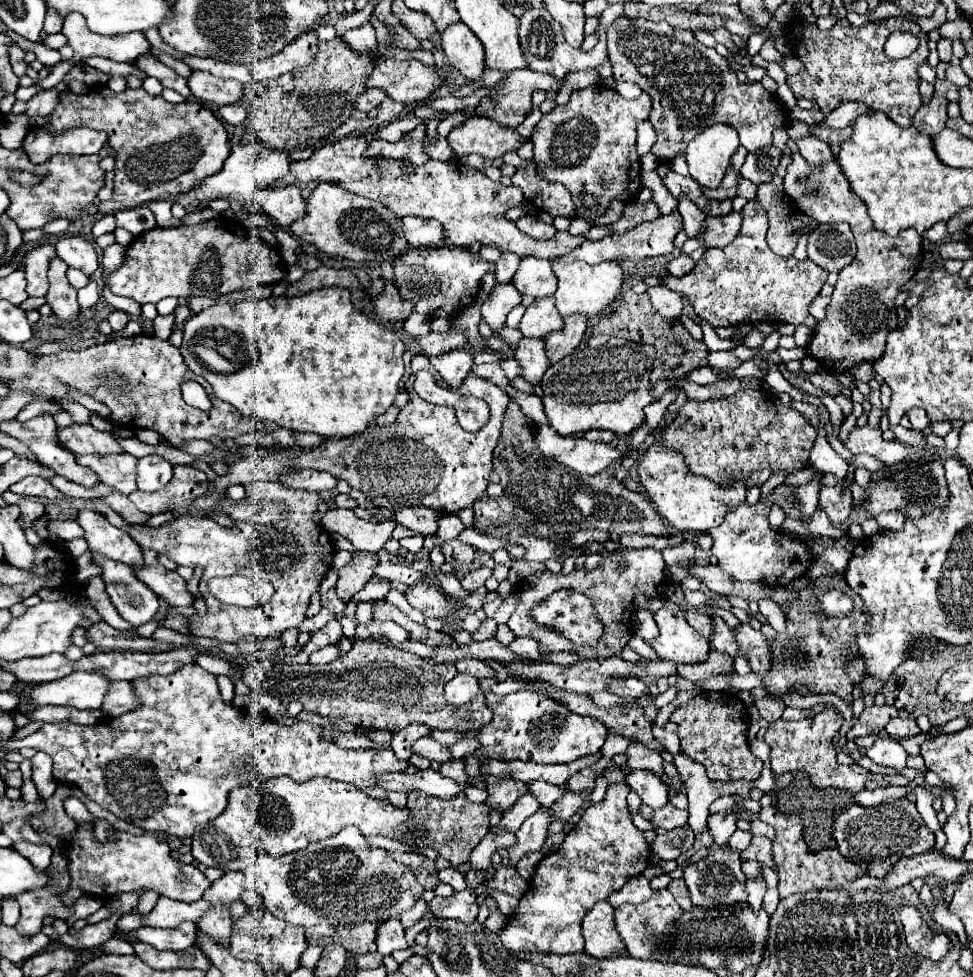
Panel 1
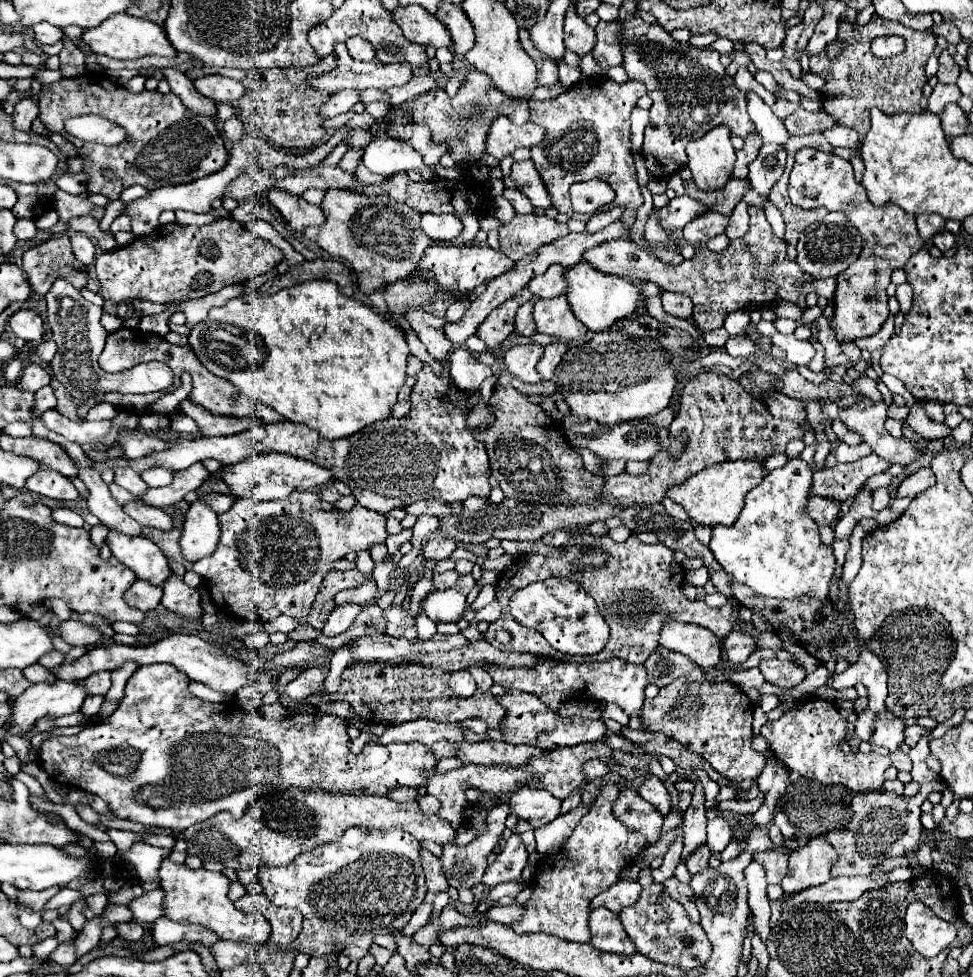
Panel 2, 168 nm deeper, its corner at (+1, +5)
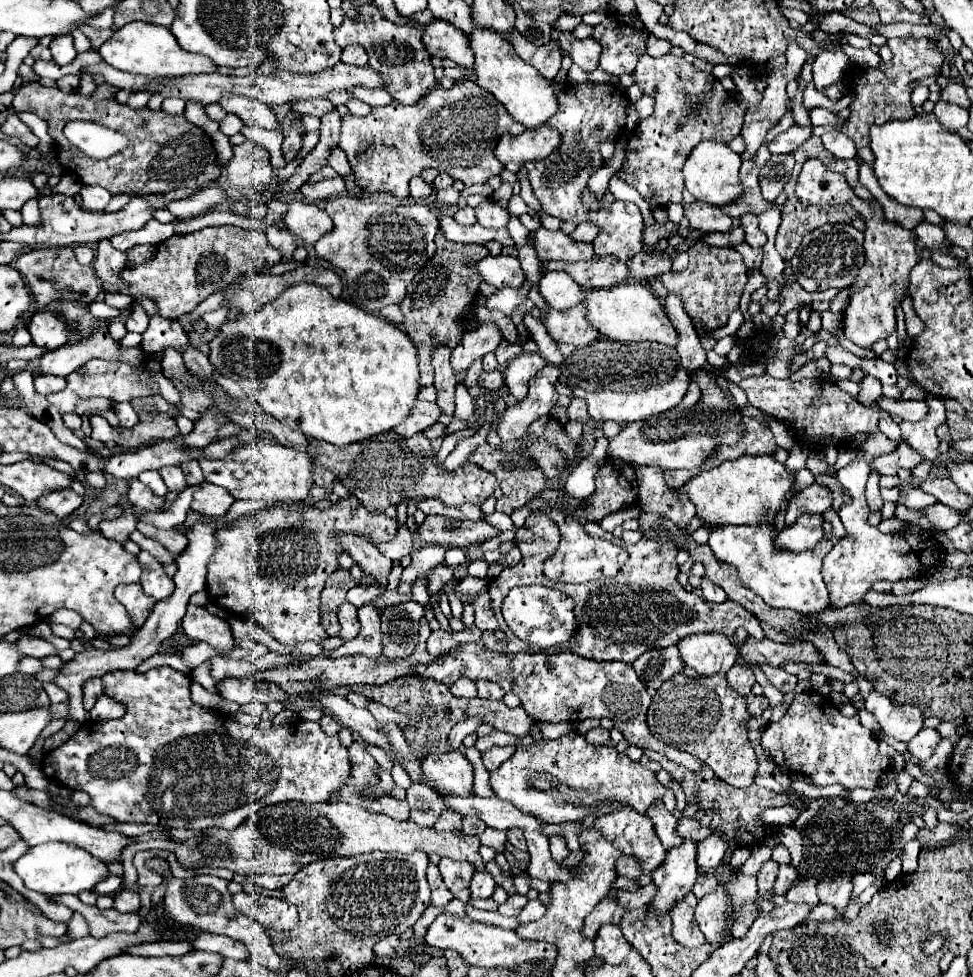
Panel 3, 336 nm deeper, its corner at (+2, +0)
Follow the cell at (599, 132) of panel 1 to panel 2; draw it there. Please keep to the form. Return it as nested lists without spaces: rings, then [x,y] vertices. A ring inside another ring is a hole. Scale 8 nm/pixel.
[[[593,75],[577,81],[569,91],[555,99],[529,101],[531,123],[537,123],[545,129],[545,139],[531,147],[531,159],[559,213],[579,221],[589,221],[589,215],[579,215],[573,211],[569,201],[569,187],[575,181],[597,177],[607,181],[615,191],[615,199],[609,207],[625,205],[623,221],[627,225],[635,221],[635,209],[643,203],[643,197],[637,183],[635,159],[631,155],[629,115],[645,93],[647,89],[643,83],[627,81],[617,85],[609,77]]]

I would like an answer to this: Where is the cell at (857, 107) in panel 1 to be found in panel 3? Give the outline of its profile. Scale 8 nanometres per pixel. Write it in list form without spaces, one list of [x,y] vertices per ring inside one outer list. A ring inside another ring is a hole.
[[[802,126],[790,128],[788,132],[782,132],[772,140],[768,144],[768,150],[770,154],[792,154],[804,140],[810,138],[810,134],[812,134],[812,128],[802,128]]]

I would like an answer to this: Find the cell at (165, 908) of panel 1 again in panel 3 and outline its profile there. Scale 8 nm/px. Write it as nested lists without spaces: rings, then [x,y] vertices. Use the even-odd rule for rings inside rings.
[[[122,888],[120,892],[114,894],[114,906],[112,906],[114,910],[118,910],[118,912],[132,912],[132,910],[138,910],[138,906],[140,906],[138,892]]]

